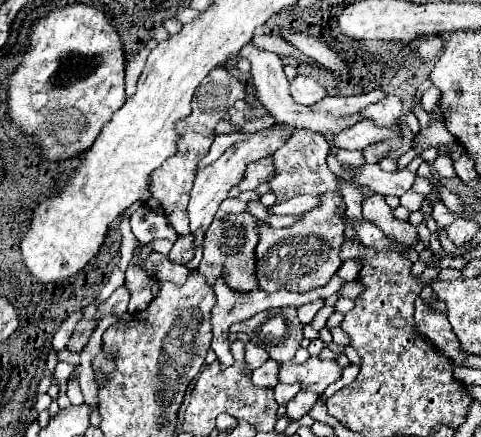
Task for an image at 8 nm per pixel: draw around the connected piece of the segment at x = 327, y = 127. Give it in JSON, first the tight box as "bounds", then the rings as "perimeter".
{"bounds":[240,44,386,167],"perimeter":[[[246,44],[242,50],[240,50],[240,58],[246,58],[250,64],[252,64],[252,78],[254,78],[254,86],[258,90],[258,98],[260,102],[274,114],[274,118],[286,126],[292,126],[294,130],[300,130],[300,128],[310,128],[314,132],[320,132],[326,136],[326,140],[330,142],[330,148],[333,149],[336,154],[336,159],[341,163],[348,163],[354,167],[359,167],[365,163],[363,155],[360,151],[357,154],[351,154],[348,150],[336,150],[334,148],[334,134],[338,134],[340,130],[346,130],[348,126],[352,126],[354,122],[360,120],[360,110],[366,108],[368,104],[374,104],[374,102],[380,102],[386,94],[382,90],[372,90],[368,94],[360,94],[360,96],[328,96],[324,98],[318,106],[314,108],[308,108],[308,106],[300,106],[292,100],[292,96],[288,94],[288,78],[284,74],[284,64],[282,60],[272,54],[272,52],[262,52],[258,50],[256,46],[252,44]]]}

